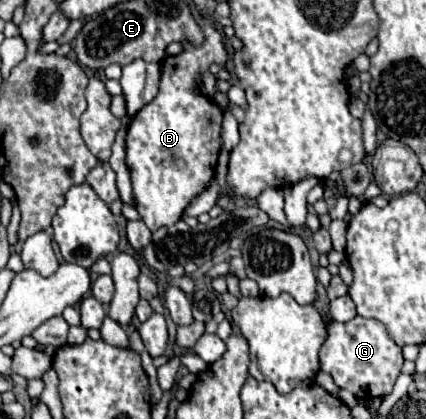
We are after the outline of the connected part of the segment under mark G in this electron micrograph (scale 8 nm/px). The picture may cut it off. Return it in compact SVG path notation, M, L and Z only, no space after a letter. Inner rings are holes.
M355 316L349 322L331 322L329 336L319 350L321 370L329 372L339 388L353 392L357 398L371 400L373 396L387 396L393 390L397 376L401 374L401 348L387 336L387 330L379 320Z

